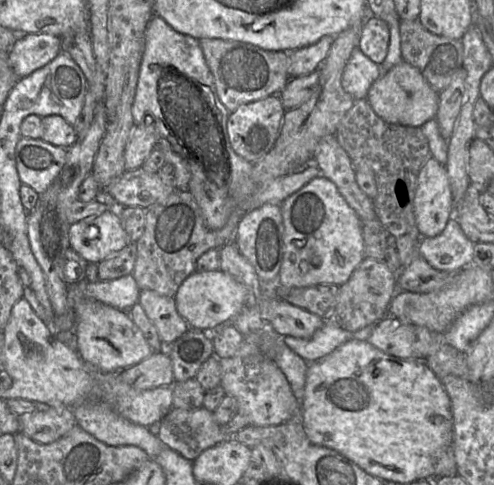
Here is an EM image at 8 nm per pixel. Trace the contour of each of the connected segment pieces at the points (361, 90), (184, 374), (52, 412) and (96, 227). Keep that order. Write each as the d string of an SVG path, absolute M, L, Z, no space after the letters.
M356 47L342 74L343 89L355 100L365 99L372 84L381 76L381 67Z
M194 328L171 345L164 346L171 358L174 380L177 383L195 378L202 364L214 355L213 340Z
M50 406L47 411L36 410L21 419L20 432L32 440L52 443L77 425L72 408L66 406Z
M109 208L100 215L90 216L72 224L69 229L69 239L70 248L76 251L88 263L93 264L102 262L130 243L122 225L119 210L114 208Z

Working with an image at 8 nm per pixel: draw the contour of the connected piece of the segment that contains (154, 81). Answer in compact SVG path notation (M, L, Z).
M153 15L144 34L139 78L132 105L134 125L153 128L158 139L167 141L172 150L187 163L191 172L188 190L195 198L206 225L212 230L222 229L237 208L247 213L267 203L281 205L286 198L321 175L314 159L313 162L307 162L291 173L258 187L251 178L253 163L238 155L230 144L227 133L229 115L229 110L219 99L199 40L175 31L163 18Z

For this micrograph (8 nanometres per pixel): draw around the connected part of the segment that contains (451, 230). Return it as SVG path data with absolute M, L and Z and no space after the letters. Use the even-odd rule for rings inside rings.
M452 217L441 234L421 238L418 252L436 270L455 273L473 264L474 244L463 233L458 221Z

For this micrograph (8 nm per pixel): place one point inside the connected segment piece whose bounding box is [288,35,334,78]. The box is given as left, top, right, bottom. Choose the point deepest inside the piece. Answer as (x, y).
(303, 61)

